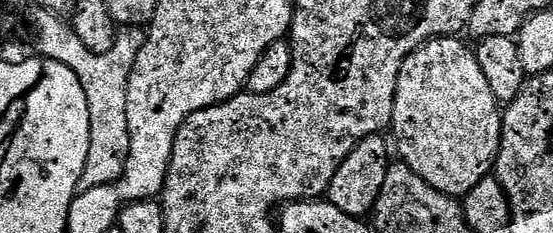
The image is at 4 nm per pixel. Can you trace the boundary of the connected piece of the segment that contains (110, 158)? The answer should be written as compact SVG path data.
M141 26L133 27L124 36L124 40L115 41L102 51L84 54L78 50L78 56L72 56L72 64L76 66L75 74L85 86L89 110L91 112L91 145L83 176L79 187L86 192L94 192L125 175L128 150L130 149L130 78L132 64L138 50L144 43L145 31Z

